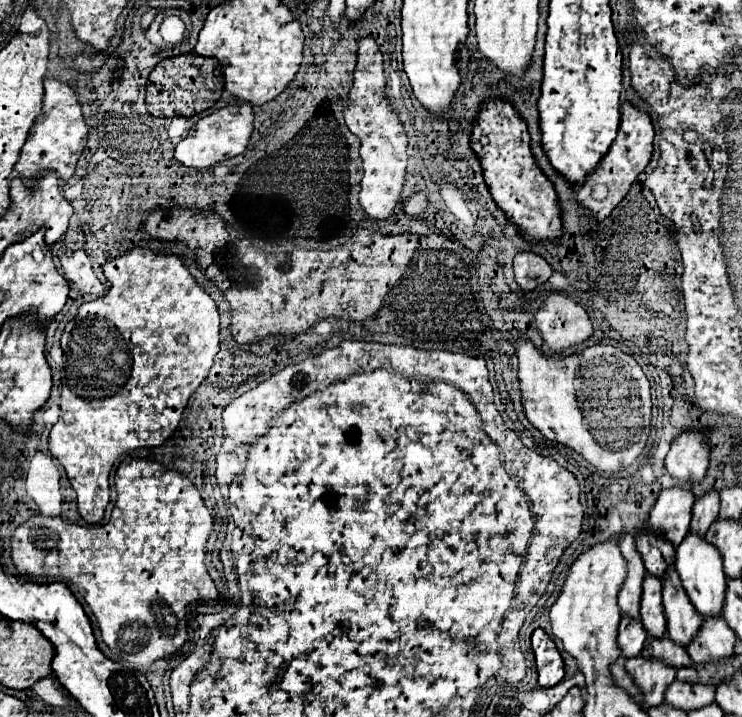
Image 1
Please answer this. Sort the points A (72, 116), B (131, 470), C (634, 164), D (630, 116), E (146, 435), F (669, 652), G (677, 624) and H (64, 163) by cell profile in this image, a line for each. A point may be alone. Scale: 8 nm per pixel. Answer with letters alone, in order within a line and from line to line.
A H
B
C D
E
F
G

